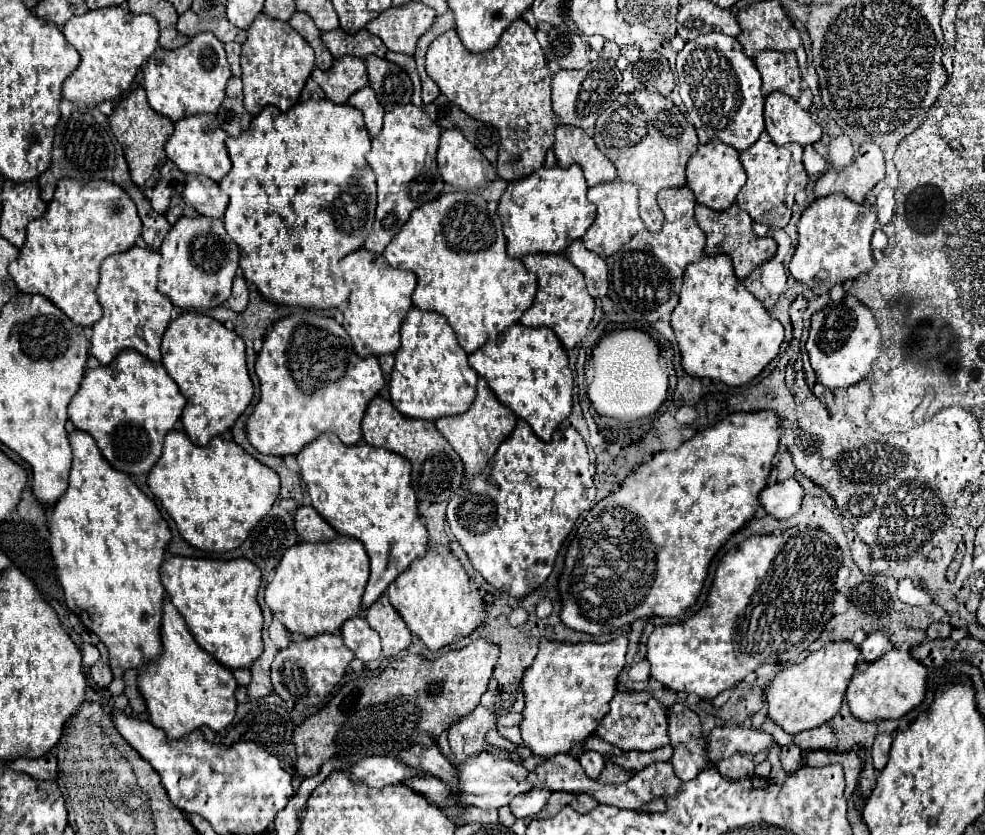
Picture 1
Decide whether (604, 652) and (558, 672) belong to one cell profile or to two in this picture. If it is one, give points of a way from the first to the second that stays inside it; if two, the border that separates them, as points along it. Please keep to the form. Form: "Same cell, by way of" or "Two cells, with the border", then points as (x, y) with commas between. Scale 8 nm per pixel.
Same cell, by way of (558, 670)

